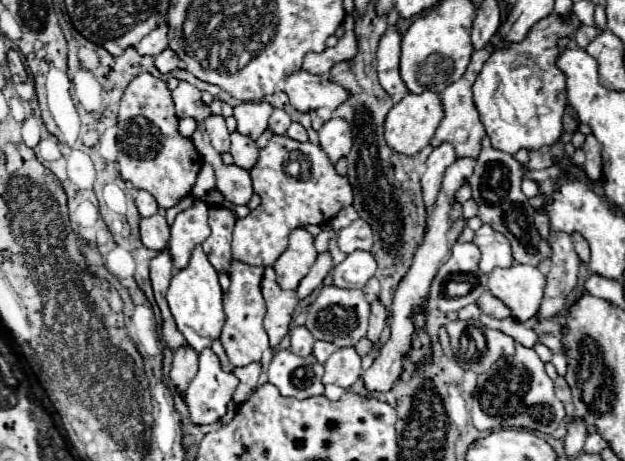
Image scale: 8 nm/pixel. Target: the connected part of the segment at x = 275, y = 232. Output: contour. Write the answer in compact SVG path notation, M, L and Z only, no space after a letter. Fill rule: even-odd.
M272 135L268 145L260 149L256 167L250 169L254 193L262 197L258 209L246 219L238 219L232 239L234 259L248 265L272 267L288 247L288 235L302 225L322 225L340 209L352 205L352 187L346 175L334 169L334 163L318 145L298 143L288 135Z

